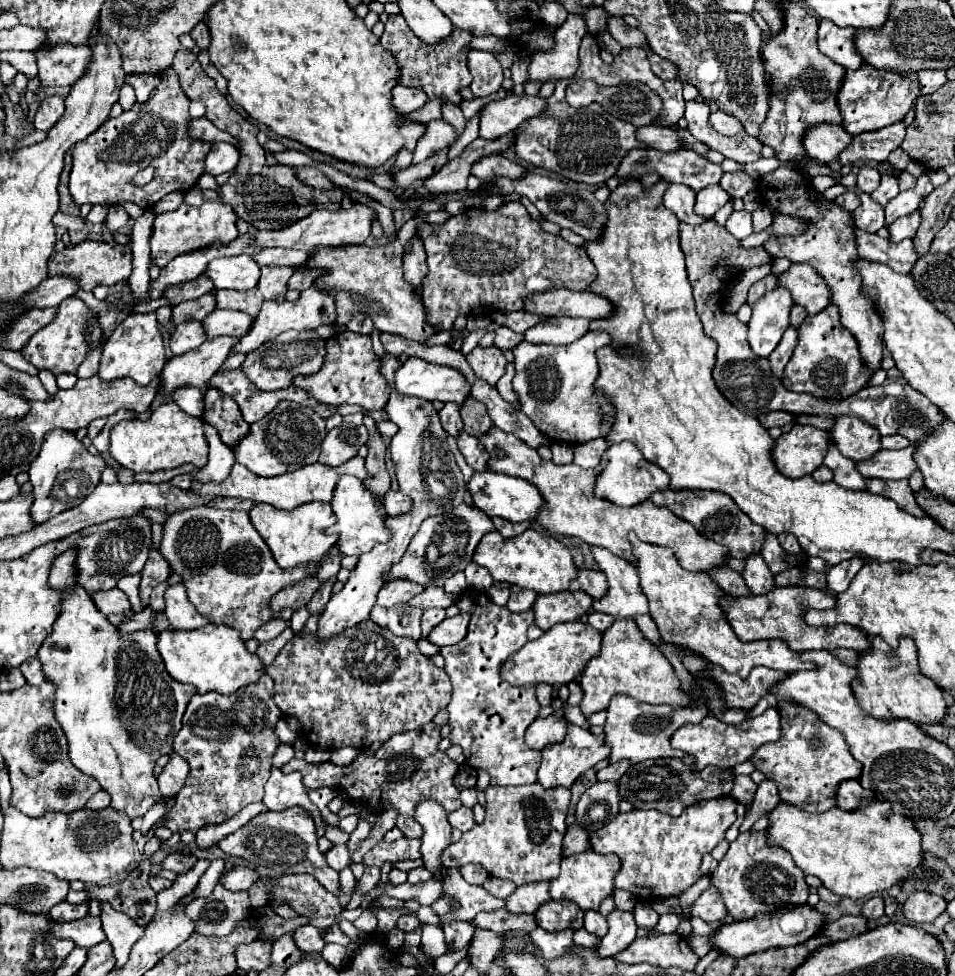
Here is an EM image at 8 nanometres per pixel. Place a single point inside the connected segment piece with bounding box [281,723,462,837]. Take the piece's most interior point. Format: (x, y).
(409, 767)

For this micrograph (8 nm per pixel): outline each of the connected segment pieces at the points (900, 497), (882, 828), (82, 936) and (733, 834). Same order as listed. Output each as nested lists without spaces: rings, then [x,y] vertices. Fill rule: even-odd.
[[[867,479],[867,491],[869,493],[877,493],[883,495],[887,499],[893,499],[899,509],[915,515],[915,517],[925,517],[927,513],[919,507],[919,503],[915,501],[915,495],[909,487],[909,483],[905,479],[897,479],[897,481],[881,481],[881,479]]]
[[[863,799],[861,805],[853,811],[845,811],[839,807],[831,807],[829,811],[823,813],[811,813],[803,807],[789,805],[787,801],[779,801],[773,811],[765,815],[769,819],[767,827],[767,843],[769,845],[779,845],[785,851],[791,853],[793,861],[805,875],[815,875],[821,879],[821,883],[841,895],[841,897],[851,897],[853,901],[859,901],[871,893],[887,891],[891,885],[895,885],[901,879],[907,879],[909,875],[921,877],[921,835],[915,831],[913,823],[899,815],[891,813],[889,801],[867,801]]]
[[[83,917],[83,919],[75,919],[69,923],[59,923],[59,921],[51,921],[49,933],[57,939],[73,939],[77,947],[91,947],[97,945],[105,939],[105,931],[101,927],[101,919],[99,917]]]
[[[738,804],[739,809],[736,810],[737,813],[737,820],[736,822],[729,828],[729,830],[726,831],[725,839],[731,843],[733,842],[739,835],[739,828],[740,825],[744,819],[745,815],[745,809],[741,809],[742,806]],[[743,811],[743,812],[742,812]]]

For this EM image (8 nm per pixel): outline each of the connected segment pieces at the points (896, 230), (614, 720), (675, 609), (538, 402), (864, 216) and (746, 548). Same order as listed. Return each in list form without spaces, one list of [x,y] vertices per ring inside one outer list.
[[[917,211],[917,213],[911,213],[911,215],[907,215],[907,217],[901,217],[901,219],[897,219],[897,221],[893,221],[891,225],[887,225],[889,241],[899,243],[901,239],[913,237],[913,233],[917,231],[917,225],[919,225],[919,211]]]
[[[623,693],[613,695],[607,707],[607,721],[605,721],[605,745],[611,749],[609,763],[617,763],[621,759],[639,763],[645,759],[659,759],[659,757],[683,757],[685,753],[671,749],[669,737],[685,723],[701,723],[701,719],[707,713],[709,711],[701,709],[701,705],[695,709],[679,707],[675,715],[675,709],[669,705],[641,703],[641,723],[639,723],[639,703]]]
[[[635,535],[631,537],[631,545],[633,545],[633,557],[635,557],[633,565],[641,579],[641,589],[645,597],[649,599],[651,619],[657,623],[661,639],[665,643],[693,649],[701,653],[705,659],[709,659],[711,663],[721,665],[727,673],[735,673],[741,679],[745,679],[749,671],[757,665],[765,665],[765,667],[779,669],[785,673],[813,667],[813,665],[803,663],[781,639],[759,640],[753,643],[739,641],[719,607],[719,597],[723,589],[719,589],[709,579],[707,573],[685,571],[677,563],[669,547],[643,543]]]
[[[589,331],[571,345],[553,347],[521,341],[517,347],[513,347],[513,391],[519,399],[519,409],[549,439],[585,443],[603,437],[609,431],[609,423],[601,423],[601,413],[613,415],[613,409],[601,395],[593,391],[593,383],[599,375],[595,349],[601,345],[609,345],[609,335],[601,331]]]
[[[860,189],[854,191],[861,199],[861,205],[855,209],[853,213],[853,221],[859,229],[869,231],[869,233],[877,233],[881,227],[885,227],[885,211],[881,205],[877,205],[875,201],[871,201],[871,197],[867,193],[863,193]]]
[[[665,489],[661,493],[655,493],[651,497],[651,501],[657,507],[665,507],[665,509],[673,511],[679,519],[691,523],[703,537],[727,547],[731,557],[743,559],[749,553],[759,553],[759,549],[761,549],[761,537],[765,535],[765,531],[761,529],[761,525],[755,525],[737,507],[737,503],[733,499],[729,499],[729,495],[721,495],[717,491],[681,491],[681,493],[673,493],[671,489]]]

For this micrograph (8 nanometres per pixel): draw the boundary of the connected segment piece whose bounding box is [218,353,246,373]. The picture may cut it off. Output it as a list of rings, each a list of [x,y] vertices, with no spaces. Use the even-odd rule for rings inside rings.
[[[233,353],[231,354],[227,360],[224,362],[224,365],[220,368],[218,373],[222,373],[224,371],[230,371],[238,368],[240,364],[243,363],[245,360],[246,355],[243,355],[242,353]]]

